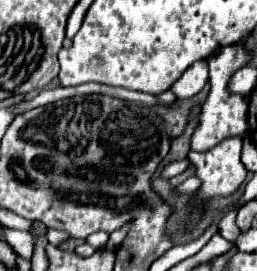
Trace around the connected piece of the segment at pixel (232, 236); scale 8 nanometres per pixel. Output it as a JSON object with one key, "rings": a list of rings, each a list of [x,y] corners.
{"rings":[[[227,215],[227,217],[223,217],[221,223],[219,223],[221,235],[223,235],[227,241],[231,241],[231,243],[234,243],[235,239],[239,237],[239,233],[241,233],[241,229],[233,223],[233,217],[235,217],[235,215]]]}

